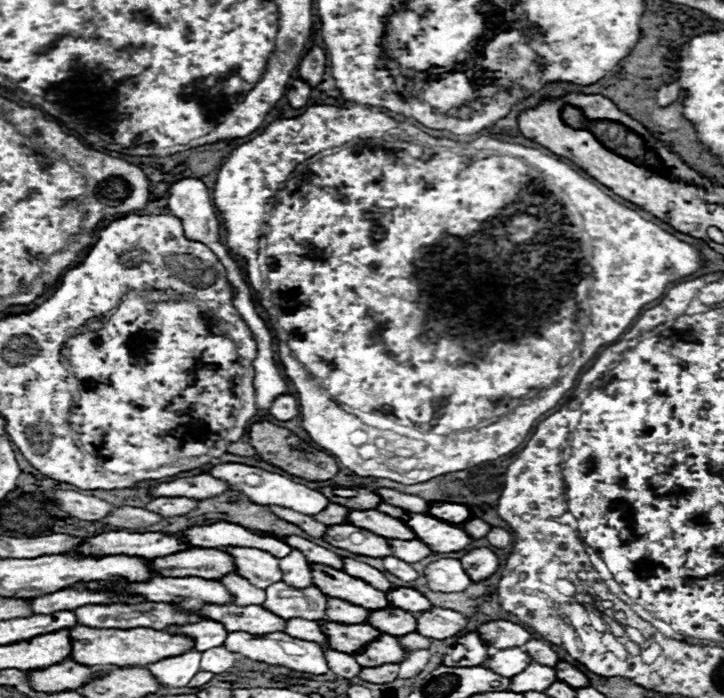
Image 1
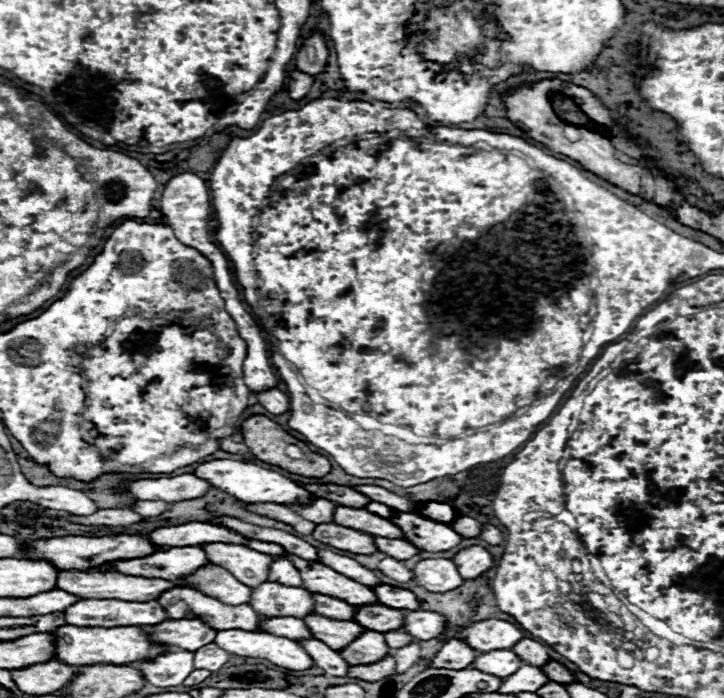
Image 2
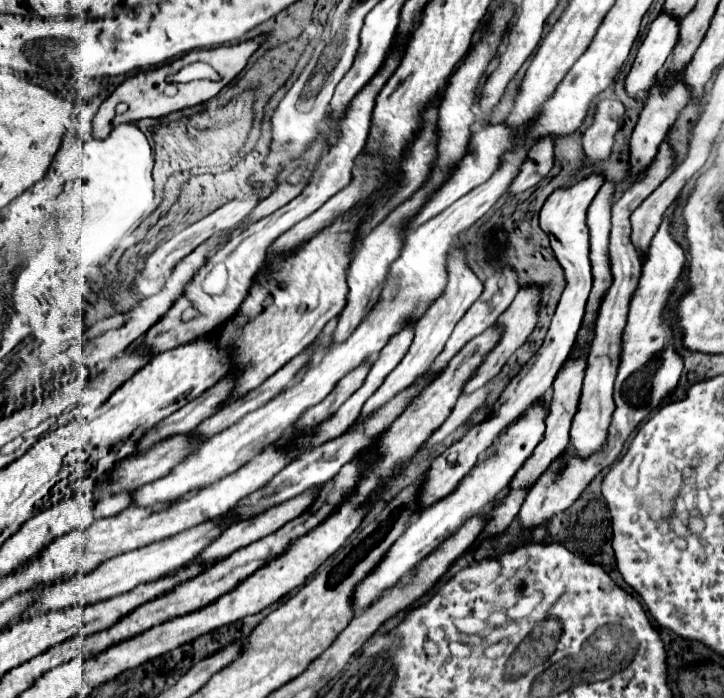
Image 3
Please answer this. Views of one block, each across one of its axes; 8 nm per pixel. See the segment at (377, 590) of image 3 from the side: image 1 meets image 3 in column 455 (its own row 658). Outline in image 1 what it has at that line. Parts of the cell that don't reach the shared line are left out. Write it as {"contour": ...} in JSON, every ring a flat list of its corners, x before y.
{"contour":[[506,648,506,650,492,652,492,656,484,662,484,666,492,668,500,676,512,678,512,676,520,674,522,670,526,670,530,662,532,662,532,658,526,652,522,652,520,648]]}

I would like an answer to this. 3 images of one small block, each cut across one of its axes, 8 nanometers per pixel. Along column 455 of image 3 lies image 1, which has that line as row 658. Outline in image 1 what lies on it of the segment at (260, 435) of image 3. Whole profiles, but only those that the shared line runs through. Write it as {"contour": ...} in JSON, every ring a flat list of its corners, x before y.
{"contour":[[220,646,220,648,212,648,212,650,202,652,200,668,206,672,212,672,212,674,222,674,222,672,228,672,234,666,234,662,238,662,238,660,242,660,240,654,230,652,224,646]]}

